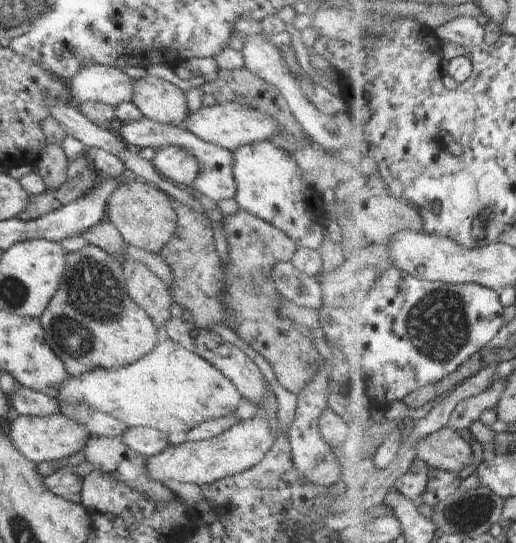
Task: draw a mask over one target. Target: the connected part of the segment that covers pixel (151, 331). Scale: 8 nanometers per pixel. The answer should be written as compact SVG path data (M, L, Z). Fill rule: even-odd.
M90 244L79 252L65 253L66 267L54 297L39 317L46 343L65 365L70 376L79 378L92 369L130 365L156 347L158 329L150 316L128 295L123 266L109 253Z

